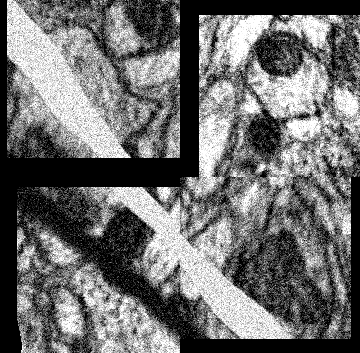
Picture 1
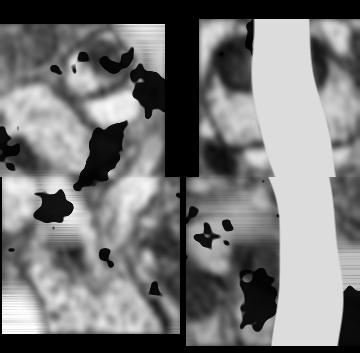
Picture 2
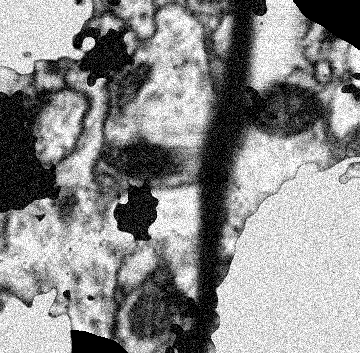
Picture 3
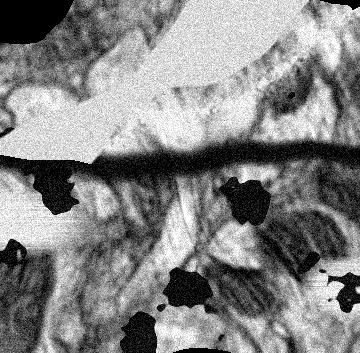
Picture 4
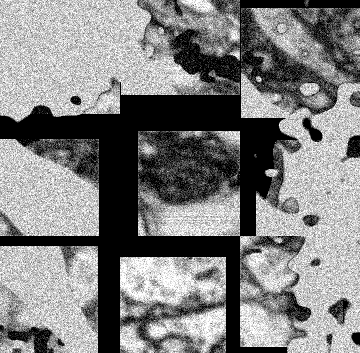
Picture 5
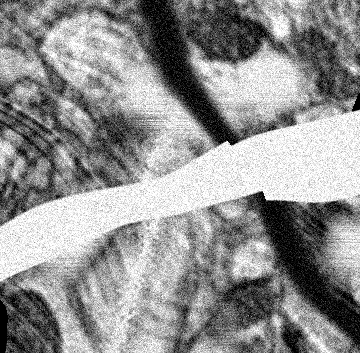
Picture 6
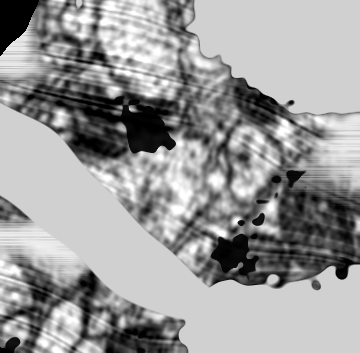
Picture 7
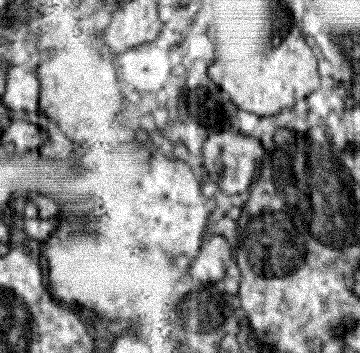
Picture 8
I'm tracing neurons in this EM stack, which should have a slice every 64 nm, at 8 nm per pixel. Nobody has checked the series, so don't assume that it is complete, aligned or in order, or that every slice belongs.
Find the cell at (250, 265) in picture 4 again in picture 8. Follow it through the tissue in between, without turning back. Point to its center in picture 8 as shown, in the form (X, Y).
(215, 256)

